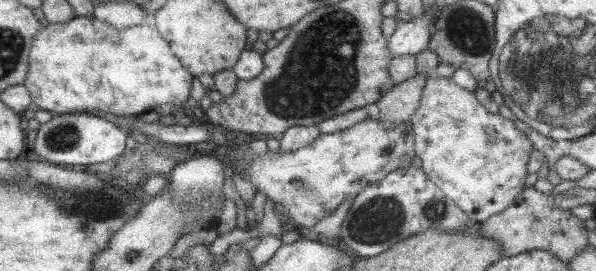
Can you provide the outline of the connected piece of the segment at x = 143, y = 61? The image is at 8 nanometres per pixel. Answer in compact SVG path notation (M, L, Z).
M75 16L63 23L48 23L34 33L26 78L21 83L28 90L32 104L52 114L98 110L100 114L128 116L148 112L161 104L188 103L192 78L155 28L142 23L116 30L92 16Z

